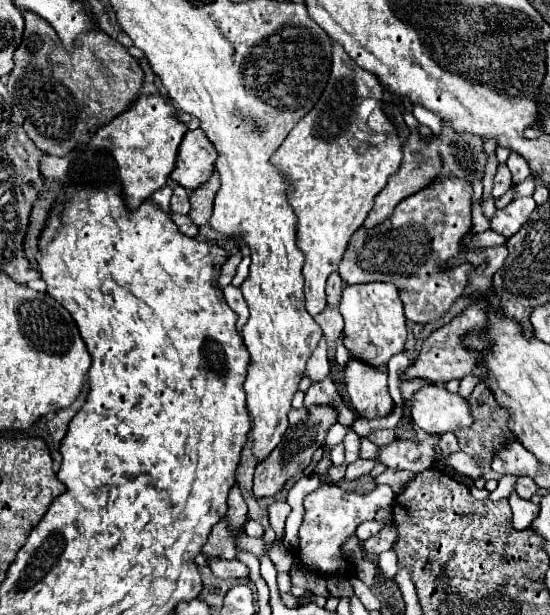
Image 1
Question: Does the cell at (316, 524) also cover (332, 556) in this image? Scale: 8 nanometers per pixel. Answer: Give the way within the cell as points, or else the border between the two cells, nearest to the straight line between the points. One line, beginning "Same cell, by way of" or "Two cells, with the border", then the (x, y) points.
Same cell, by way of (317, 534), (327, 542)

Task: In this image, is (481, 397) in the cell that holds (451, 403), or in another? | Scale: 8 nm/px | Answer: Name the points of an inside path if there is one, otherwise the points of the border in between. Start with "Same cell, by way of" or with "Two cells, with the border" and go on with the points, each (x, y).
Two cells, with the border (454, 433), (454, 430), (457, 430), (458, 428), (470, 427), (473, 424), (473, 418), (470, 414), (470, 409), (466, 398)

